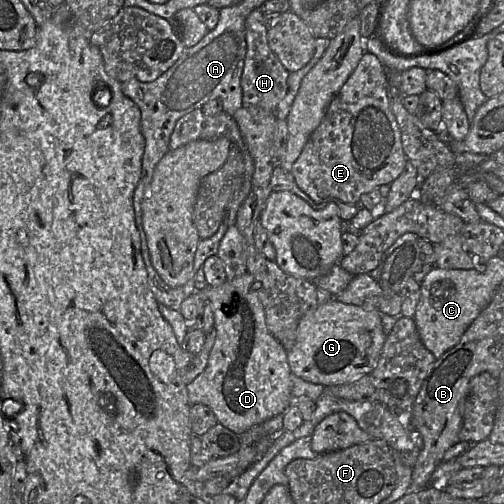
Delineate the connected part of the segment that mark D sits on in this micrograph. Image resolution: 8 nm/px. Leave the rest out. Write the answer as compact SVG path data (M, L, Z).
M246 272L219 286L195 289L182 301L178 310L188 325L202 313L205 302L209 301L212 305L215 341L209 353L205 370L187 385L188 398L191 406L204 404L210 407L218 423L237 435L274 416L283 414L294 403L291 396L292 373L288 364L287 351L267 328L265 312L258 298L259 288L260 283Z

